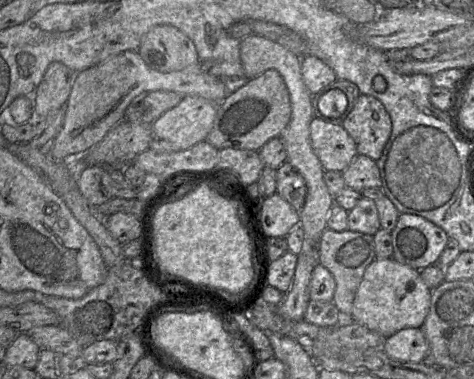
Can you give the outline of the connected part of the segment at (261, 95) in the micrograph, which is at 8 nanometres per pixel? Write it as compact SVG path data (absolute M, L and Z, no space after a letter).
M275 69L265 71L218 104L213 128L206 141L218 150L235 148L259 151L272 138L280 137L291 118L291 102L287 86Z

